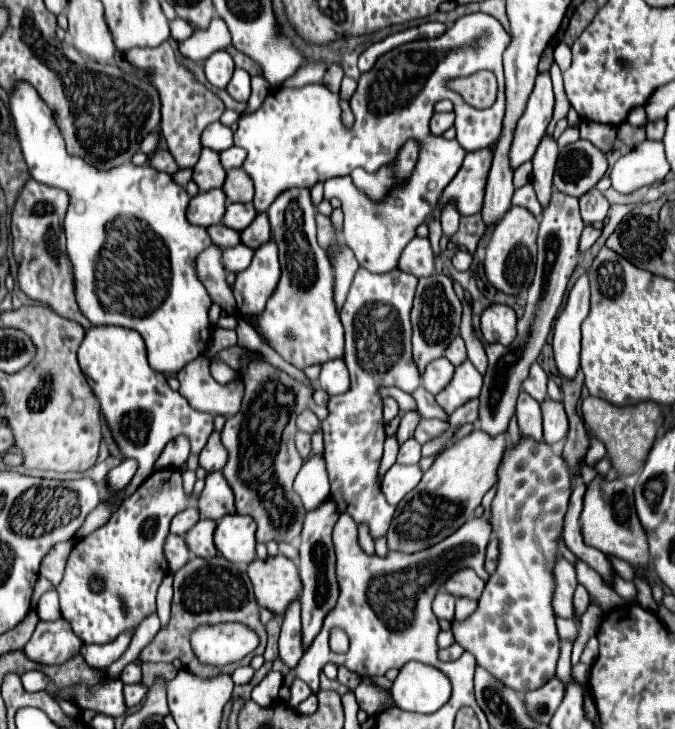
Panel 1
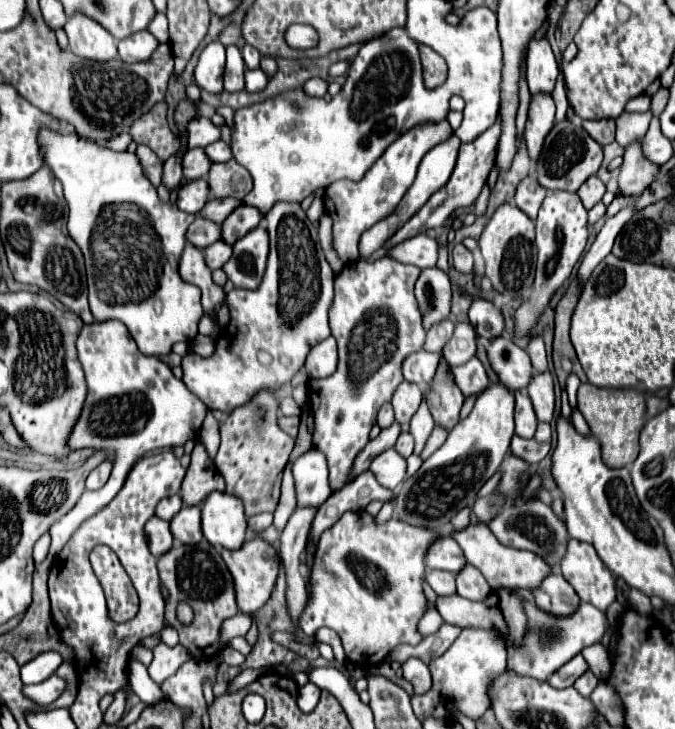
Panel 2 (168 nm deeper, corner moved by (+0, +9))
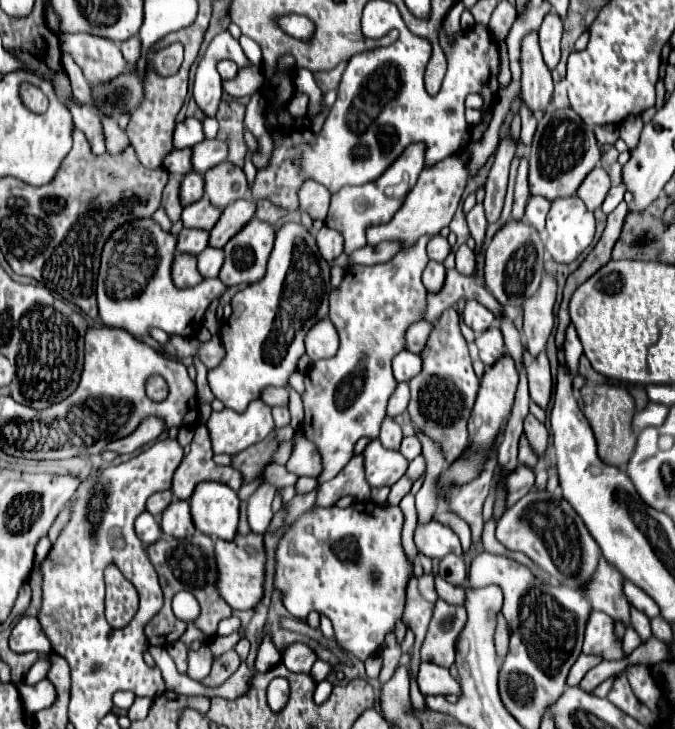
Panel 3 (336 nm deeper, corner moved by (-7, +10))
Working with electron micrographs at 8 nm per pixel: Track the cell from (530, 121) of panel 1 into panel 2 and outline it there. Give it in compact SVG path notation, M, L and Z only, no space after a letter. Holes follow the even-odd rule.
M547 37L533 39L527 53L527 81L529 91L551 93L557 79L557 59Z

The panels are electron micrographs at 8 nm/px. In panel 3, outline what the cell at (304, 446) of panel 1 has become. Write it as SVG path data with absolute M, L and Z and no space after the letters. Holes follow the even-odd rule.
M272 408L272 416L278 428L290 426L290 410L288 408Z

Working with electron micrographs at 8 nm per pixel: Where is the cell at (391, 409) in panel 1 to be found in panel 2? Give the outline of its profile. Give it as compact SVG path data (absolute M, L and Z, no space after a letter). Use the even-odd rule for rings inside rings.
M385 403L381 409L379 409L379 415L377 415L377 425L381 427L381 429L387 429L387 427L391 427L393 425L393 411L391 411L391 405L389 403Z

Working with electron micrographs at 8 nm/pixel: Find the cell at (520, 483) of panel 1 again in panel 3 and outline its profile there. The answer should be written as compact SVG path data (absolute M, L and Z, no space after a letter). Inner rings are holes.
M436 576L436 592L442 600L450 602L452 606L464 606L466 604L466 592L460 586L452 586L450 582Z

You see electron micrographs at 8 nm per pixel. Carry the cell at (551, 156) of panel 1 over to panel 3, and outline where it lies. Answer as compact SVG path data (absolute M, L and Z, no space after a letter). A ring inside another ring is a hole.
M530 32L522 40L522 100L534 116L542 116L554 94L554 82L548 66L542 60L538 34Z

